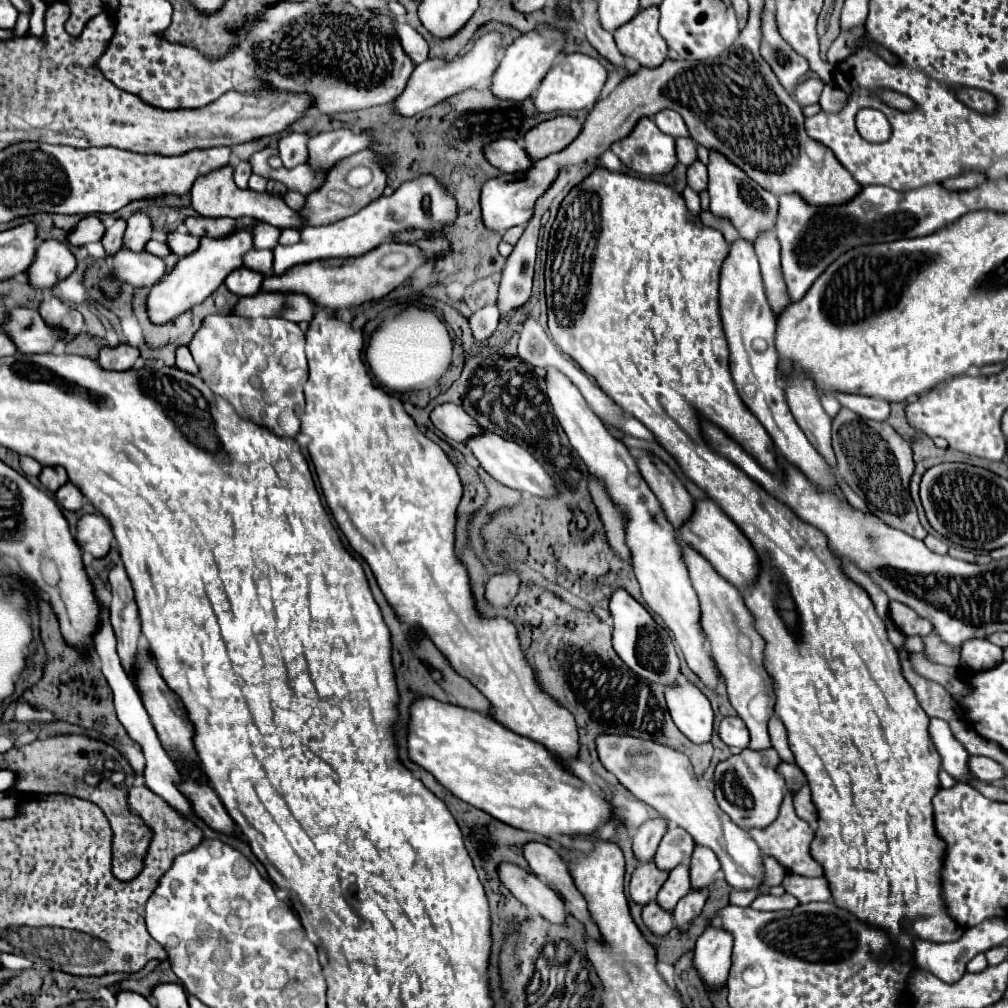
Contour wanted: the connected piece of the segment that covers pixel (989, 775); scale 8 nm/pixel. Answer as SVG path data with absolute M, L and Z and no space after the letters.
M971 756L969 766L971 766L971 770L975 772L975 776L977 776L981 782L993 782L993 780L1005 778L1003 766L999 766L999 762L995 762L995 760L991 760L991 758Z

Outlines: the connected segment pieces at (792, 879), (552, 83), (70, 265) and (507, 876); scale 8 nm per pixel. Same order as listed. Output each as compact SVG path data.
M787 874L783 878L783 888L787 894L795 896L799 904L809 904L809 902L829 902L831 892L827 880L821 878L805 878L805 876L795 876Z
M585 54L559 56L555 66L551 66L551 70L545 74L533 104L539 112L557 112L557 110L577 112L597 102L605 80L607 80L607 72L595 58L585 56Z
M45 240L37 246L35 260L27 268L27 278L33 288L53 288L75 270L75 256L71 250L57 242Z
M501 862L497 870L503 886L507 886L519 902L537 910L549 922L565 922L567 910L563 900L543 880L535 878L535 874L523 870L521 866L511 866L511 862Z

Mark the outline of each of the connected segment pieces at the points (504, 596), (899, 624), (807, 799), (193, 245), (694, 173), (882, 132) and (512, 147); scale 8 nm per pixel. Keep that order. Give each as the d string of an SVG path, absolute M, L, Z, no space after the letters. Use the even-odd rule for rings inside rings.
M505 570L501 574L491 576L487 582L487 600L495 606L507 606L511 598L517 594L519 576L513 570Z
M889 602L889 620L905 636L921 636L923 638L931 632L931 626L927 620L919 618L909 606L899 604L899 602Z
M801 786L797 790L797 794L793 796L793 806L795 806L795 812L801 820L809 822L809 824L815 824L817 822L817 810L811 802L811 792L809 792L809 786Z
M173 232L173 234L167 236L167 244L169 244L169 248L171 248L173 254L187 256L193 250L199 248L199 238L191 236L191 234L185 234L185 232Z
M699 160L687 168L687 182L697 194L707 190L707 168Z
M863 108L857 114L857 132L861 134L861 138L865 138L867 142L879 144L889 140L891 136L891 126L887 122L887 118L871 108Z
M497 140L485 148L485 156L495 168L507 174L527 172L533 166L533 160L517 140Z

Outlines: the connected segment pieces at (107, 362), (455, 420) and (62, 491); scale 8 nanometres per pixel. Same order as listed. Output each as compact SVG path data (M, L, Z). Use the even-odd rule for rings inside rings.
M121 344L117 348L103 348L97 362L99 366L103 366L103 370L131 370L137 358L139 358L137 348Z
M455 404L437 406L431 412L431 422L447 438L461 442L461 444L467 444L469 438L483 434L483 428L475 424L475 420L461 406L455 406Z
M71 482L63 484L63 486L57 490L55 496L57 496L59 504L61 504L65 510L71 510L71 512L77 512L77 510L81 508L81 504L83 504L83 494L81 494L79 488L73 486Z

